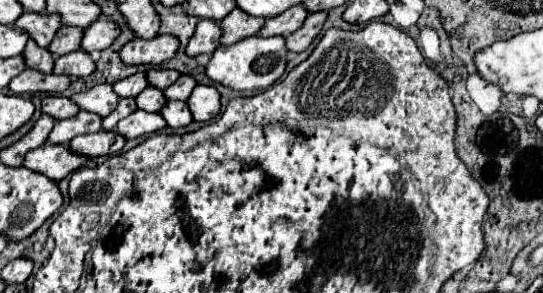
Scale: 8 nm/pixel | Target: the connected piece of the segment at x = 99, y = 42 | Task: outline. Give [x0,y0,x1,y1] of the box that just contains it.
[82,19,120,51]

